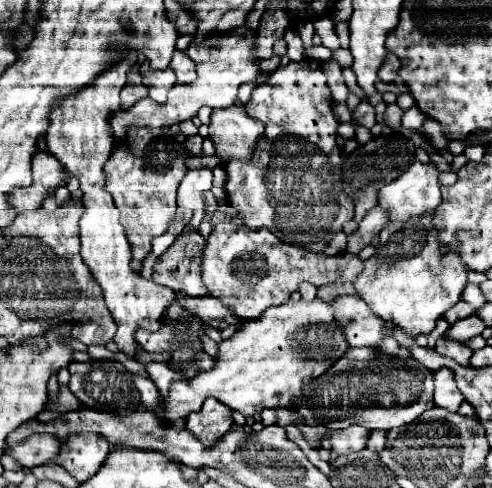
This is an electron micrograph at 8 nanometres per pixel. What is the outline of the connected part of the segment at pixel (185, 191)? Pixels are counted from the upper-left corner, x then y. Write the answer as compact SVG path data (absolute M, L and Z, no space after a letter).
M188 170L178 186L178 208L204 208L204 190L210 190L210 186L210 170Z

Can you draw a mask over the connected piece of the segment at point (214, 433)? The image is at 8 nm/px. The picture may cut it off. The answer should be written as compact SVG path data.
M206 398L202 410L190 414L186 418L186 428L194 432L194 436L206 444L212 446L220 436L224 436L232 426L232 410L218 402L216 398Z

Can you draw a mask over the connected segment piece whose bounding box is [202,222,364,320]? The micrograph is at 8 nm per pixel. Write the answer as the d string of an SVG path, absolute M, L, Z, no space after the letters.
M220 222L214 226L204 250L202 280L210 290L210 296L220 298L240 318L258 318L266 308L284 304L300 282L312 282L316 286L330 282L356 282L364 270L364 260L354 254L326 256L306 252L298 246L280 242L270 230L250 230L234 222Z

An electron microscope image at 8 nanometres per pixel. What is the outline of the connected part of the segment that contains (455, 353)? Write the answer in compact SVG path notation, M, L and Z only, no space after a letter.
M438 338L436 340L436 348L434 348L438 354L442 354L442 356L448 356L448 358L452 358L452 360L456 360L458 364L462 364L462 366L468 366L468 358L472 356L472 350L470 348L466 348L464 344L460 344L460 342L454 342L454 340L448 340L448 338Z

